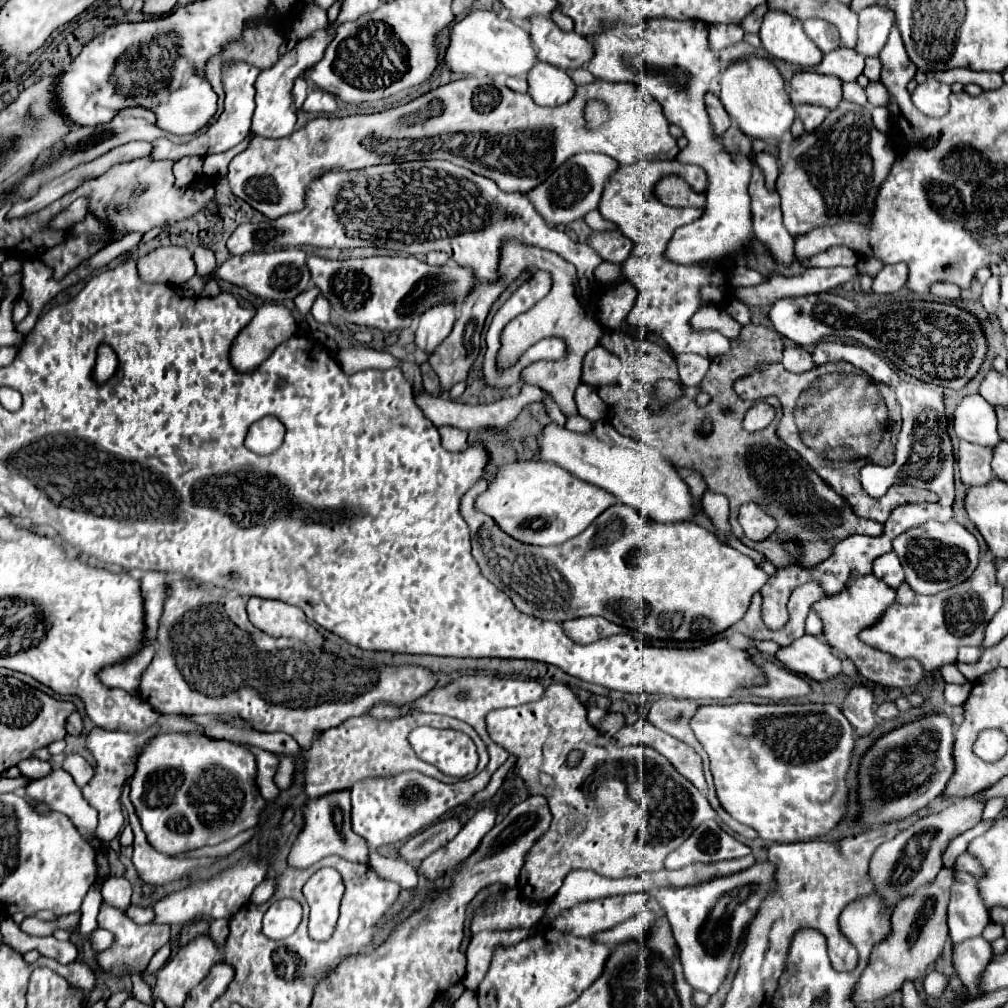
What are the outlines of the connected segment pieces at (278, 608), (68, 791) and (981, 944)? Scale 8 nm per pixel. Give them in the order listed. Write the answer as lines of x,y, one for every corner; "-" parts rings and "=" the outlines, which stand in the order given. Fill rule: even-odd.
251,597
247,603
247,613
249,621
271,637
291,637
299,641
321,639
319,631
305,619
305,613
285,601
=
53,769
49,777
35,779
25,787
25,795
35,801
45,801
53,811
67,815
80,835
95,851
99,850
100,841
95,838
97,811
81,797
81,789
67,771
=
983,937
977,939
965,939
951,949
951,961
953,969
957,971
959,979
965,983
965,987
975,995
977,993
977,979
979,973
987,967
991,961
991,947

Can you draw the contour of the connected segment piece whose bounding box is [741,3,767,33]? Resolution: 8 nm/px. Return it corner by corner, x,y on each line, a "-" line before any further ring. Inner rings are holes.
763,3
761,7
757,7
753,13
749,13
749,17
745,19
745,23
741,23
743,31
745,33
759,33
759,27
761,27
761,19
763,15
767,13
767,5

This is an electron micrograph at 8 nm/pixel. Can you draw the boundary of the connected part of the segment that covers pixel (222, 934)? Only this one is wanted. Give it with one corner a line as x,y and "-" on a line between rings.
215,919
209,925
209,939
213,939
213,943
217,943
217,947
221,947
221,943
225,943
227,935
229,935
229,923
225,919

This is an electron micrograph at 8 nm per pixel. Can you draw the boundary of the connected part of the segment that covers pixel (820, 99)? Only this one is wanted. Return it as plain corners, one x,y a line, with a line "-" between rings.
809,69
798,72
791,79
791,102
833,109
843,99
841,83
843,81
835,75
823,75

